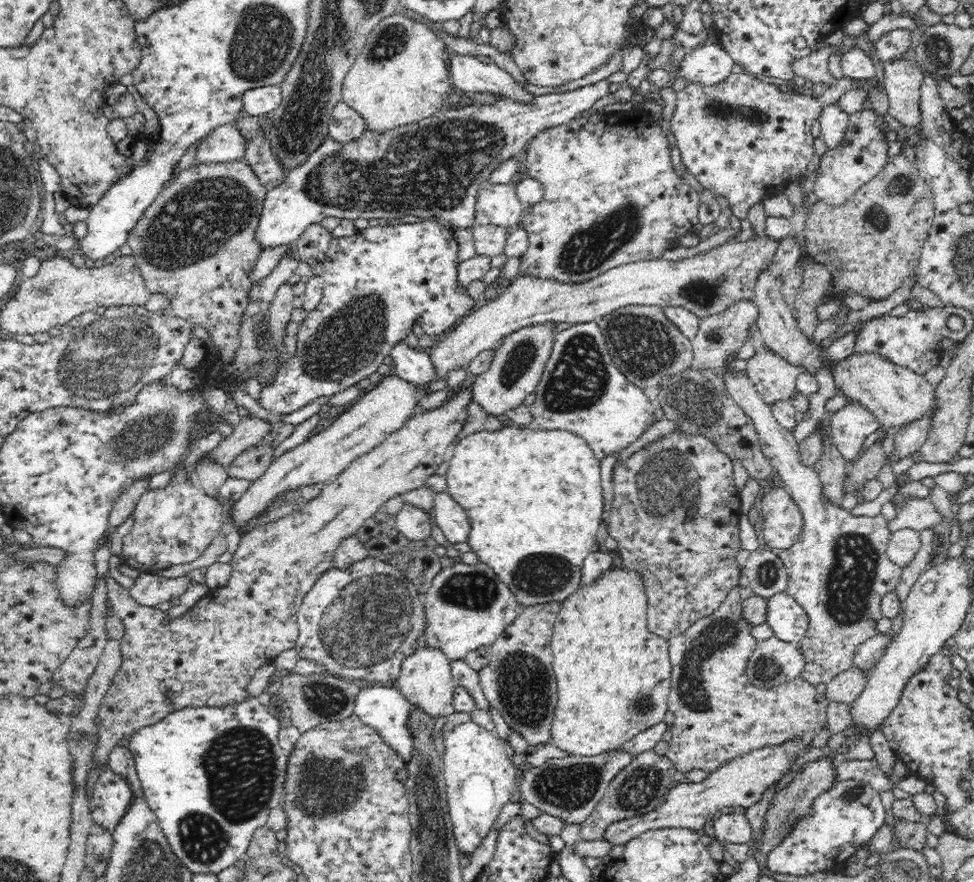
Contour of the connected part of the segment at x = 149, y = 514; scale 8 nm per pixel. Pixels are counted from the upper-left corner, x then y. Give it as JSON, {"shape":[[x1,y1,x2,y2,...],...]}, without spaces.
{"shape":[[182,468,170,482,161,489,148,489,138,500,133,512,134,523,130,532,122,538,120,558,126,565,139,572,156,573,163,568,176,564,194,562,208,548,208,544,221,534,224,510,216,497,208,496,204,489,188,475,188,469]]}

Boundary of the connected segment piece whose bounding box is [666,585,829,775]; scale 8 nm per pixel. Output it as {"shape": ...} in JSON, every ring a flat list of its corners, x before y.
{"shape":[[737,585,711,616,696,621,669,641,672,672,668,708,674,713,674,724,670,726,672,738,666,756,674,763,675,770,684,775,694,769,707,771,709,774,729,760,744,756,752,750,764,746,778,746,792,738,801,738,803,744,808,744,827,727,828,699,820,695,805,678,796,677,772,688,750,684,746,666,757,641,750,635,753,626,742,617,744,601,740,597,740,590]]}

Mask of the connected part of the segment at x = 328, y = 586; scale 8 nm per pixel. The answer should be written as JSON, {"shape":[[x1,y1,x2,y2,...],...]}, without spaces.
{"shape":[[363,558,350,567,337,569,332,567,318,578,314,587,306,594,297,615,299,636,295,647,299,659,321,664,334,676,366,682,381,682,399,677,401,664,406,656,421,648,418,638,425,632,427,619,423,598,416,592,412,582,403,571,398,571,386,562]]}

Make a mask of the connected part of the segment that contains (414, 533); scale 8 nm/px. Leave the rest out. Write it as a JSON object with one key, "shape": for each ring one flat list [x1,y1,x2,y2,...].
{"shape":[[404,503,395,516,396,528,401,534,402,542,424,540,430,536,433,523,428,512,410,503]]}

